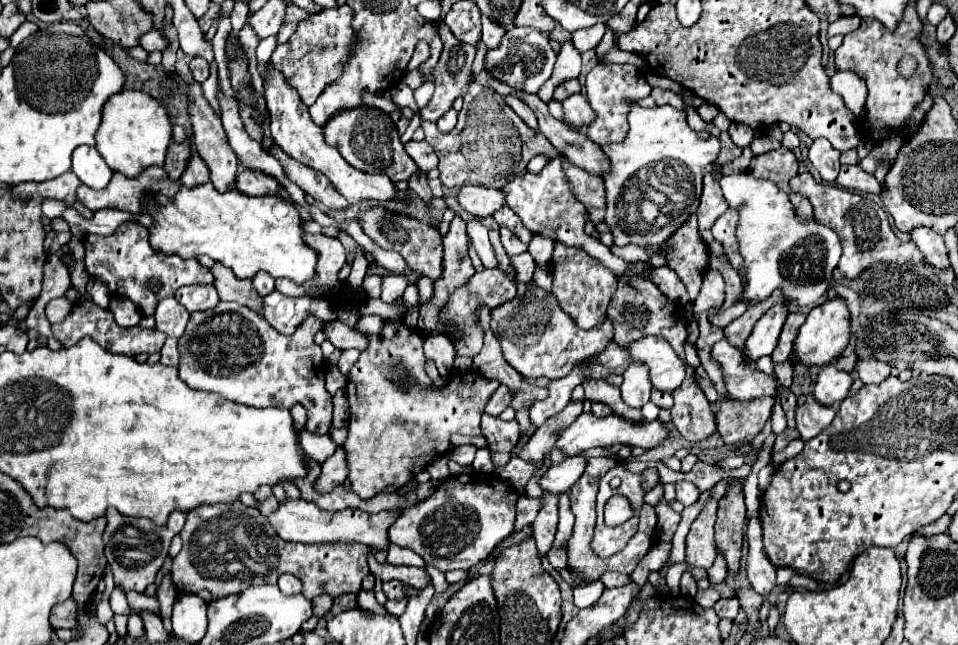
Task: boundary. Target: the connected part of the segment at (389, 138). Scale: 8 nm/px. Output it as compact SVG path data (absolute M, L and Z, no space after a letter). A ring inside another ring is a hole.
M362 107L358 111L346 111L346 115L336 115L330 123L326 123L324 137L328 145L336 147L340 155L362 173L382 173L392 181L408 181L410 175L418 171L416 163L404 151L392 119L380 111Z

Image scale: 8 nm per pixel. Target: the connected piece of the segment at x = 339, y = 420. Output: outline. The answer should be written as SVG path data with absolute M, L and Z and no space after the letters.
M340 389L340 391L334 393L334 421L332 421L332 427L336 427L336 429L338 427L346 427L348 419L350 419L348 399L346 399L344 389Z

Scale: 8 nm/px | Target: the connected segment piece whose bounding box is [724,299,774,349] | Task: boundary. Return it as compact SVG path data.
M766 299L766 303L758 303L758 307L750 307L742 317L734 319L728 327L724 327L724 337L730 345L742 349L746 335L750 335L754 323L774 305L774 299Z

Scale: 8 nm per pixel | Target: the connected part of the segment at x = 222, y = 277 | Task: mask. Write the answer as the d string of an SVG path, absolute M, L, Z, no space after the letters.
M216 263L212 267L212 271L214 271L214 277L216 277L214 287L220 295L220 301L236 301L236 303L250 307L258 315L262 315L264 299L254 291L252 279L238 279L234 275L234 271L222 267L222 263Z

